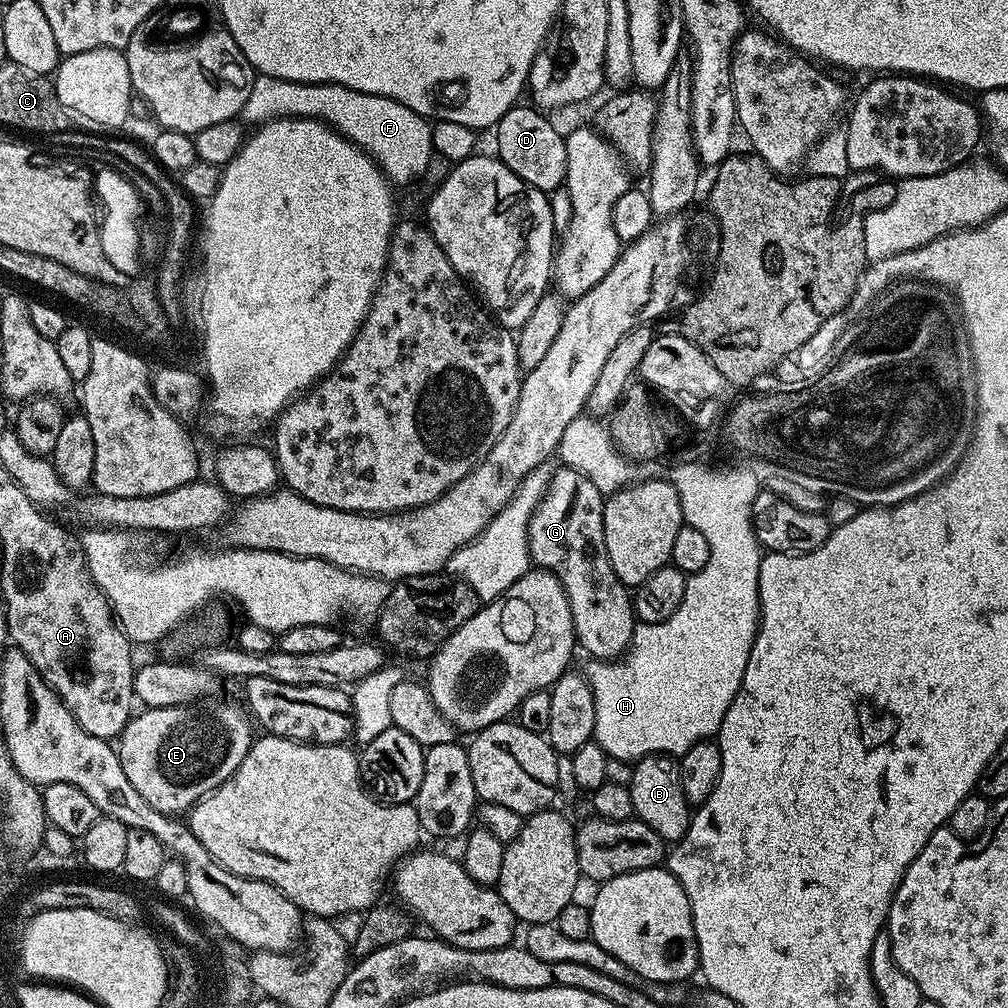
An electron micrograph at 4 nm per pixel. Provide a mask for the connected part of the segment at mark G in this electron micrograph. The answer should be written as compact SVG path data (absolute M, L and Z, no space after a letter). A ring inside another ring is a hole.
M560 466L553 471L548 489L538 502L528 527L528 552L537 569L552 572L564 587L570 602L570 614L574 618L576 642L585 648L593 660L615 660L627 652L638 623L634 611L634 600L629 589L614 574L610 558L606 554L604 541L604 501L606 496L599 492L594 482L583 477L578 470Z

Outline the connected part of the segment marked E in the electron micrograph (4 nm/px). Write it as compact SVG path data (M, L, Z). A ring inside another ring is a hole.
M205 698L194 704L175 704L165 708L144 708L133 715L120 733L118 751L122 770L126 770L130 786L134 786L154 810L175 817L187 813L203 796L213 792L219 784L225 784L252 749L254 724L245 709L228 700L216 699Z

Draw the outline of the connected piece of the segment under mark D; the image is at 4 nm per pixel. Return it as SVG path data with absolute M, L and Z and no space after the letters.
M517 106L501 111L500 121L496 124L495 155L522 182L534 186L538 190L551 194L555 188L561 187L566 178L566 142L562 132L559 132L543 111L535 107Z

